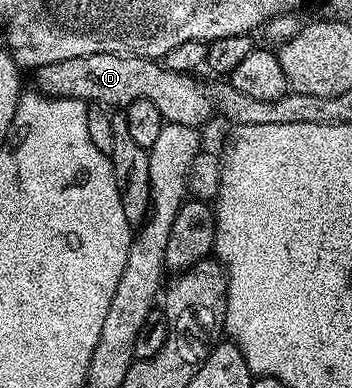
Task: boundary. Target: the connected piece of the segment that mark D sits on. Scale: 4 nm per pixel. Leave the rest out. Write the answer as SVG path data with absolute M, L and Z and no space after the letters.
M100 53L99 55L79 55L79 59L63 59L63 63L51 63L50 65L44 65L35 70L35 77L37 77L36 88L40 92L44 93L46 98L49 99L66 99L71 98L76 101L83 101L86 103L92 103L97 107L110 107L109 105L117 105L113 107L124 107L135 103L135 99L151 99L151 103L155 103L155 107L159 107L159 115L163 115L166 122L170 125L192 125L194 127L201 127L201 124L208 119L209 116L214 116L215 106L213 103L213 98L211 96L210 90L208 88L204 89L196 80L196 76L187 73L176 73L171 71L165 66L160 60L151 57L129 57L127 55L111 55L110 53Z

